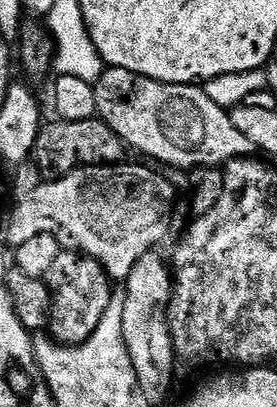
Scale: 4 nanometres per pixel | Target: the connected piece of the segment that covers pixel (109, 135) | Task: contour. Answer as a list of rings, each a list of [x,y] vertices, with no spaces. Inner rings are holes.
[[[101,118],[84,122],[55,119],[53,123],[41,125],[32,153],[33,162],[38,163],[40,171],[47,172],[47,177],[57,178],[65,173],[75,172],[78,168],[113,166],[127,159],[127,144]]]

